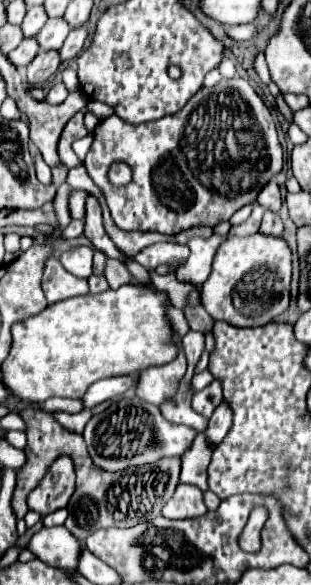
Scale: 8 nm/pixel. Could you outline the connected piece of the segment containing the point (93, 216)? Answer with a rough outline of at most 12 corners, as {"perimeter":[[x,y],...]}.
{"perimeter":[[87,196],[85,232],[107,258],[129,262],[107,236],[97,198]]}

